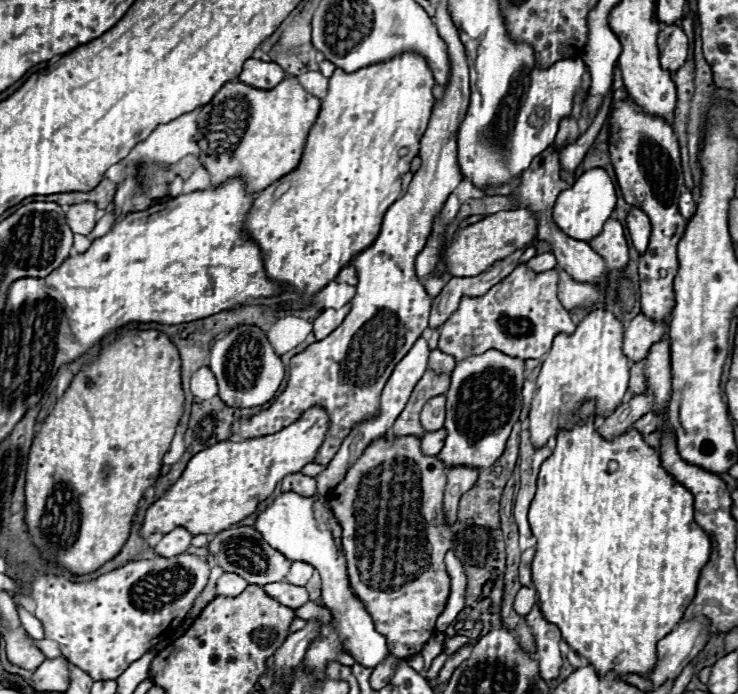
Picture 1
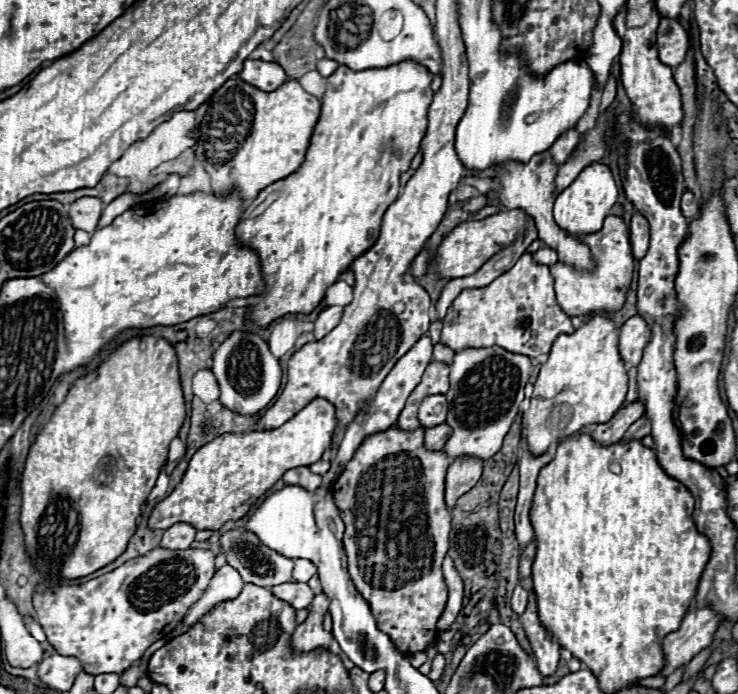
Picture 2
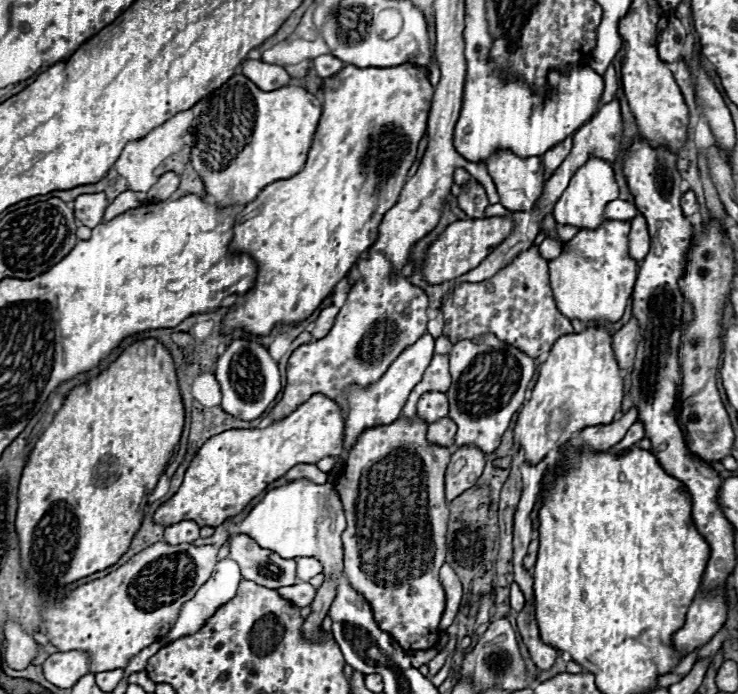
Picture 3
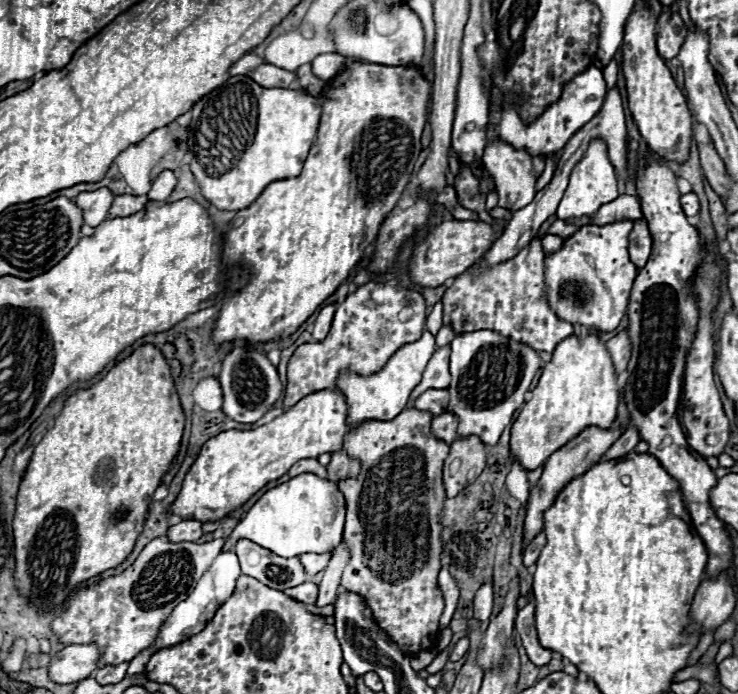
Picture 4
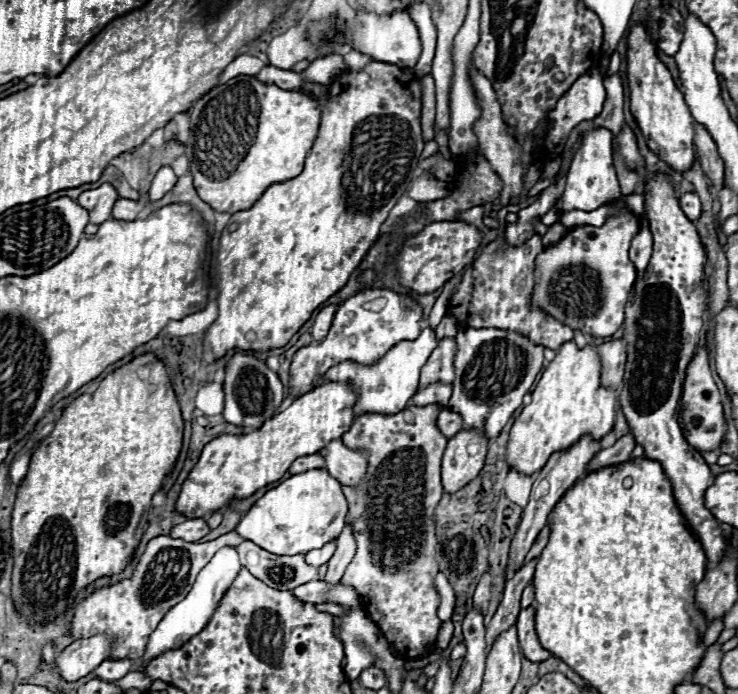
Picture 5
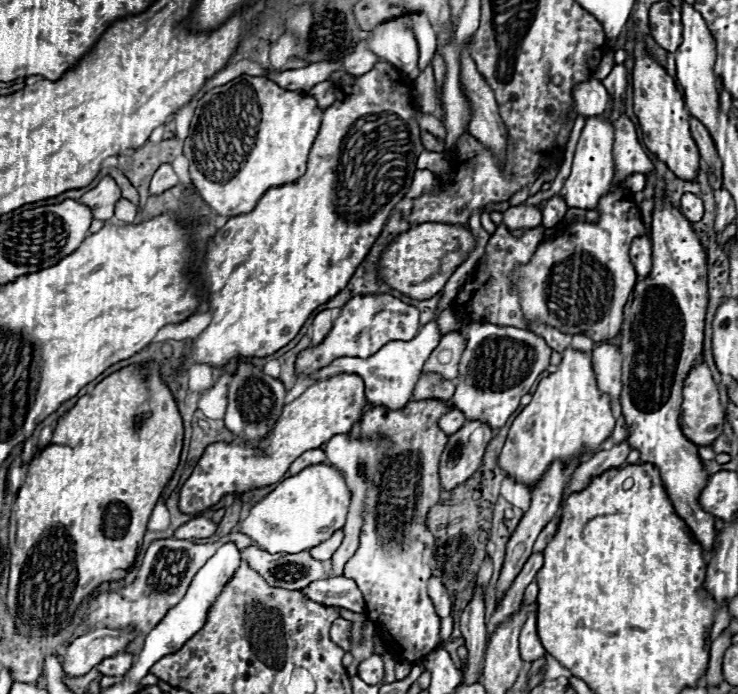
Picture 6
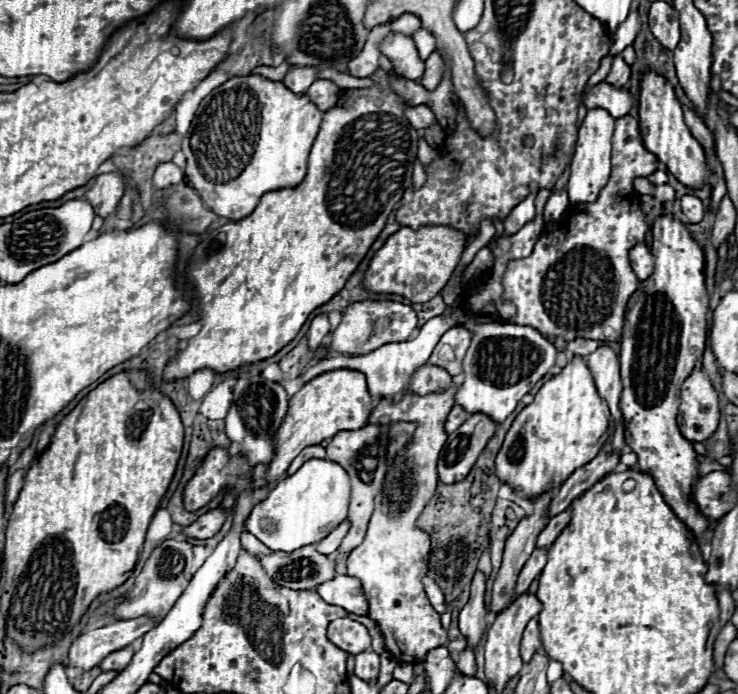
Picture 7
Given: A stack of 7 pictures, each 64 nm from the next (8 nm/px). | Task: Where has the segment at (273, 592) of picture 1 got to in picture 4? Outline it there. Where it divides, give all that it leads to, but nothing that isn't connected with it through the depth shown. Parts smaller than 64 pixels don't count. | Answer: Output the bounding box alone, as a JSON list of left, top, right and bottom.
[284,582,318,604]

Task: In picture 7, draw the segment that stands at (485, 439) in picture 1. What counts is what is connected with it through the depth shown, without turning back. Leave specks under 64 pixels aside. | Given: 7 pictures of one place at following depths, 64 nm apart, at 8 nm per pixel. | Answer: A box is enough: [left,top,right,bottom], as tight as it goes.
[454,324,558,424]

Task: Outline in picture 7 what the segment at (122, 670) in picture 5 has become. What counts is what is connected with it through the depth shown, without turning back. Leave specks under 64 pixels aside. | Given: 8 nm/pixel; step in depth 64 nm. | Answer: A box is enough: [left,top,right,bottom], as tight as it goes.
[100,646,134,672]

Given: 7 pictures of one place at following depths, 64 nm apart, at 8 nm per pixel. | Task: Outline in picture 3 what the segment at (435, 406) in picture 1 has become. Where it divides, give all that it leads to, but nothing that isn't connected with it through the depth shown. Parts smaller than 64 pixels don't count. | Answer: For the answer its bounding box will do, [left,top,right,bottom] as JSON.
[418,392,448,424]

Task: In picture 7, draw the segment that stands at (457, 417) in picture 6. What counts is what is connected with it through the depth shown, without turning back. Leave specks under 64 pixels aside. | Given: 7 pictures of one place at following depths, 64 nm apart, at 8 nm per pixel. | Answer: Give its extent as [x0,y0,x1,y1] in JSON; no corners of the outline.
[444,406,468,434]

